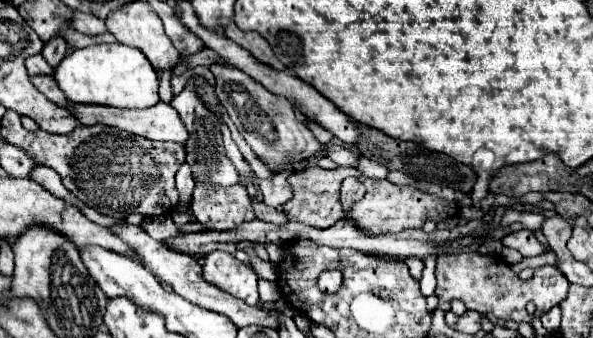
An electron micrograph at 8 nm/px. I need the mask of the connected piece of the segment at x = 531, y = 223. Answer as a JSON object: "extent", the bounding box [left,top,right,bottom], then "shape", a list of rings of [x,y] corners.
{"extent":[520,211,544,229],"shape":[[[522,211],[522,215],[520,215],[520,223],[522,223],[526,229],[540,229],[540,227],[542,227],[542,221],[544,221],[544,215],[526,213],[526,211]]]}

